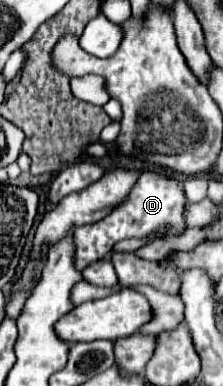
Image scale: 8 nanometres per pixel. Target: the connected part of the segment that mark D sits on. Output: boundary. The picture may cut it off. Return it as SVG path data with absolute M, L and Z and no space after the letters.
M146 171L140 175L136 185L130 191L130 197L122 201L118 207L112 209L112 213L106 215L106 219L94 223L94 225L82 225L74 231L74 243L76 243L76 269L82 271L86 265L96 261L98 257L106 257L114 243L130 237L144 237L164 225L172 227L174 235L180 235L184 231L184 191L180 189L178 181L172 177L160 175L156 171Z

